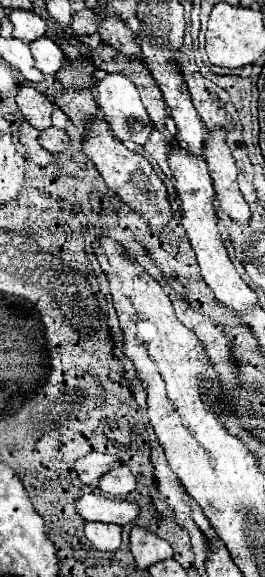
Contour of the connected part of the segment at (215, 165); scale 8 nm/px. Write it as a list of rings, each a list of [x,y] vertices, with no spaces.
[[[215,128],[207,134],[205,146],[203,146],[203,158],[209,166],[215,194],[221,200],[221,210],[233,218],[237,224],[247,226],[249,224],[249,206],[243,200],[239,188],[237,188],[237,170],[235,160],[231,156],[231,150],[225,142],[225,130]]]

